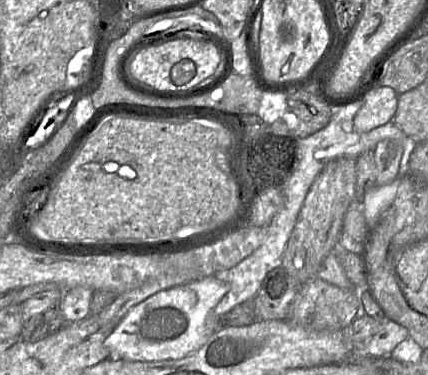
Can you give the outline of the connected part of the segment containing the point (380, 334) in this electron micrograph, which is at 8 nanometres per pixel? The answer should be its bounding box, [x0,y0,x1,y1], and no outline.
[363,321,409,357]

